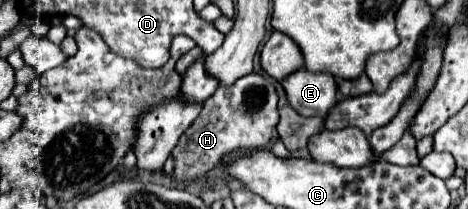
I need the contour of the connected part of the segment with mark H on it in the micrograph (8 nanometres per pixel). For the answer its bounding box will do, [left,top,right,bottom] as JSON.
[173,73,277,181]

